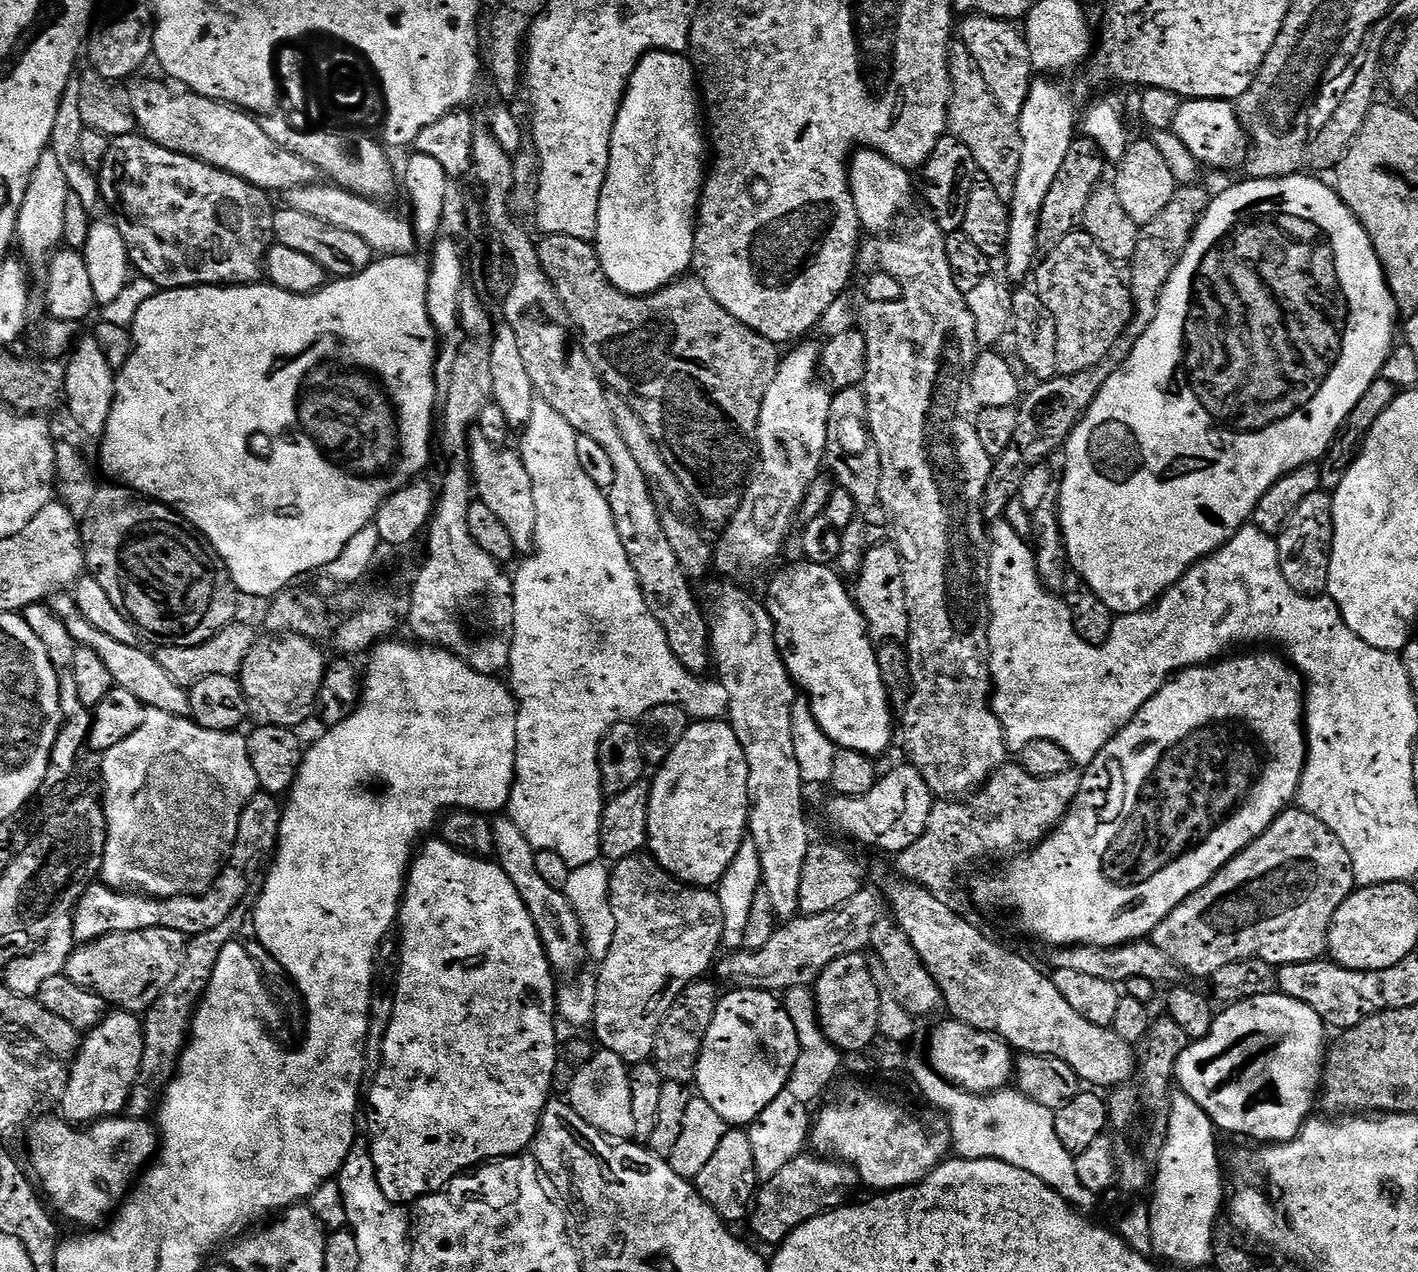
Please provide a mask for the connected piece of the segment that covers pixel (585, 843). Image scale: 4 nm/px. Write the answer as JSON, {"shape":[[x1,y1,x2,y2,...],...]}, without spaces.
{"shape":[[539,398,534,402,534,410,530,414,530,422,523,429,518,445,522,462,526,466,526,474,530,474,530,483,534,485,534,508,538,510,536,523,536,547,527,558,519,561,520,569,512,576,512,593,514,594,514,642,510,646,510,662,506,669,506,680,512,689,512,695,518,705,516,710,516,783,512,785,512,793,508,799,506,814,522,830,522,838,530,842,536,852,554,851,569,864,571,869,586,866,601,859,600,854,600,819,604,813,606,793,600,782,600,743,605,734,615,724,627,724,639,721,654,706,677,704,693,721,722,720,730,710,730,693,726,686,718,682,712,684,708,678,701,678,686,670,682,662,670,650,670,642,666,642,666,630,650,614,650,606,646,606,646,598,642,594,642,586,638,582,638,574,634,574,634,566,630,566,630,558,626,558,626,546,622,546,622,538,618,538,618,530,614,526,614,514,610,510,610,502,605,489,596,483,590,474,586,474,584,462,578,458,578,433,550,402]]}

